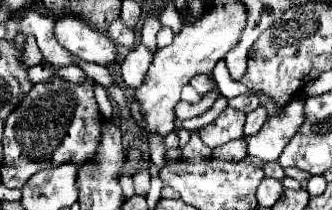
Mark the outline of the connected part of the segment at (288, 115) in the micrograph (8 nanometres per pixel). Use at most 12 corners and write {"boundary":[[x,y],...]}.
{"boundary":[[303,100],[245,136],[247,154],[275,162],[303,124]]}

